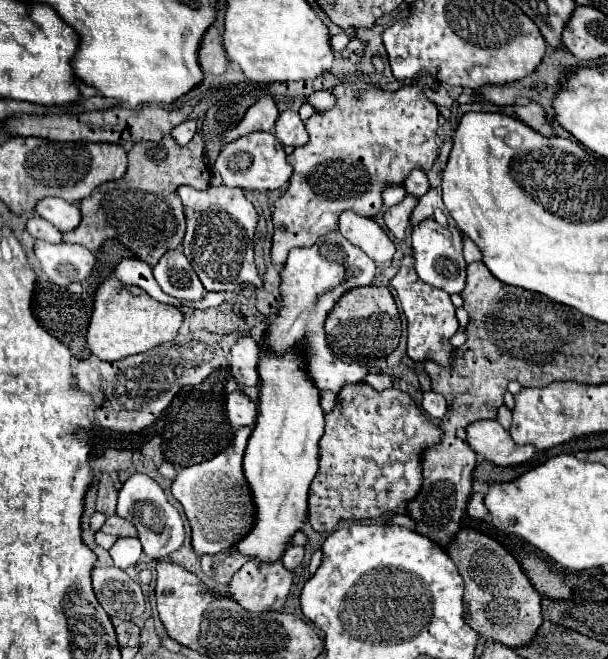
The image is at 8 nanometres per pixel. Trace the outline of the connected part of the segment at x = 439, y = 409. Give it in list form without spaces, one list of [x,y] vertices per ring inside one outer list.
[[[433,390],[423,392],[423,402],[421,404],[423,404],[425,414],[431,416],[431,418],[443,418],[445,412],[447,412],[445,398],[439,392],[433,392]]]

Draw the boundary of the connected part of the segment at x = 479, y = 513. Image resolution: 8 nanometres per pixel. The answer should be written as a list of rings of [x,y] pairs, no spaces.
[[[473,492],[469,502],[467,502],[467,514],[473,516],[473,518],[487,518],[487,508],[485,508],[485,502],[483,502],[485,494],[479,494],[479,492]]]

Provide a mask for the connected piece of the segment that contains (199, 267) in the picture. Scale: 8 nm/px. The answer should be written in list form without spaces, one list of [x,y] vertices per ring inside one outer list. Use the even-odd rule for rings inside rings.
[[[181,186],[177,190],[187,218],[187,234],[183,238],[183,254],[191,260],[203,286],[211,292],[235,290],[243,282],[261,286],[255,260],[253,260],[253,238],[257,226],[257,210],[245,198],[243,190],[227,186],[209,186],[207,190],[195,190]]]

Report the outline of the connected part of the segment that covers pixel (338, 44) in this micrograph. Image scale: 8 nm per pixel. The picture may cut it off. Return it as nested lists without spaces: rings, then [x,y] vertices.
[[[341,32],[341,34],[337,34],[337,36],[331,36],[331,48],[333,48],[333,52],[335,52],[335,54],[343,52],[345,46],[347,46],[351,40],[353,40],[353,38],[351,38],[349,34],[345,34],[345,32]]]

